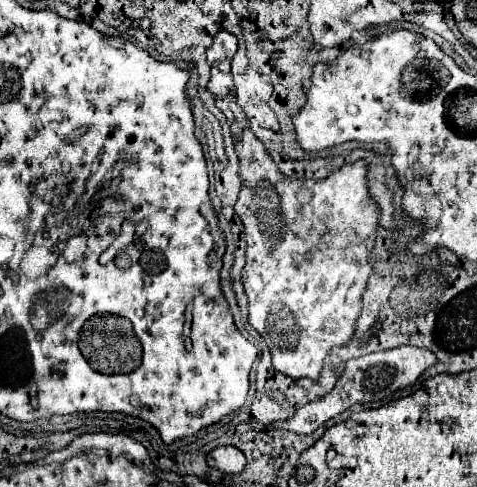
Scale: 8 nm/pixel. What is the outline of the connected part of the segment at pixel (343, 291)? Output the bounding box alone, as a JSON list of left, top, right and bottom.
[208,31,380,381]

